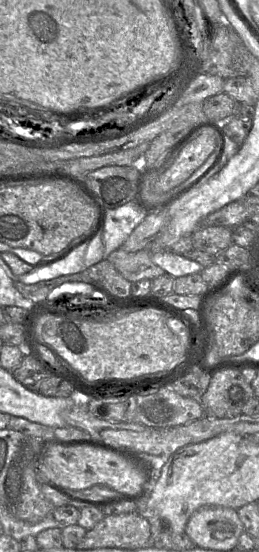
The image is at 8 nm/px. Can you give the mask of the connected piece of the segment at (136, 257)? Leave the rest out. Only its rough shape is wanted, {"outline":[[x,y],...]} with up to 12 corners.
{"outline":[[117,249],[108,260],[130,282],[165,273],[148,249]]}

